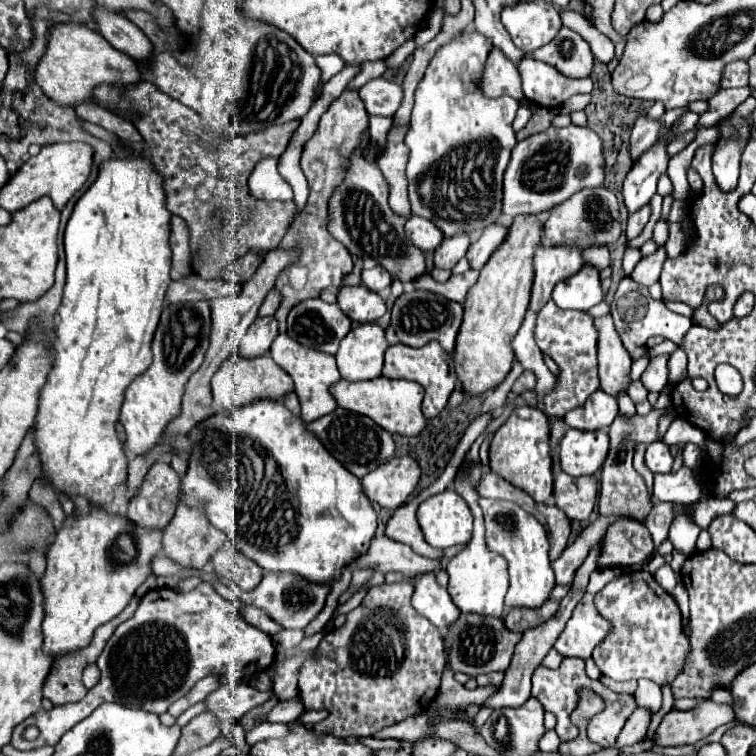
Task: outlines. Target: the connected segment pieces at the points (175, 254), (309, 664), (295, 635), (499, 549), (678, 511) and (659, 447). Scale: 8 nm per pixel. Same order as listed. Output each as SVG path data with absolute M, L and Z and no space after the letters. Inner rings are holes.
M170 218L170 250L172 250L172 280L186 278L190 274L190 240L188 240L188 226L182 218Z
M410 580L370 588L362 604L348 612L344 626L336 632L328 632L316 648L314 656L302 664L298 692L304 708L330 712L320 730L338 738L372 736L386 726L398 724L428 710L430 702L440 690L440 674L444 670L446 656L438 628L434 628L434 624L430 624L412 608L412 592L414 586Z
M282 630L276 636L272 636L276 644L284 644L286 648L294 648L296 644L300 644L302 638L304 638L304 630Z
M480 498L480 508L484 512L484 524L486 524L486 544L492 552L506 558L508 564L508 576L510 576L510 588L504 598L506 608L540 608L548 598L552 588L556 586L554 572L550 568L548 560L548 534L544 526L524 512L520 506L504 500L488 500ZM498 514L504 514L504 524L496 520Z
M704 494L698 502L694 504L674 504L674 516L690 516L690 520L698 525L702 530L706 530L710 520L718 514L730 514L736 508L736 502L730 498L718 500L714 496Z
M662 442L648 444L646 456L644 456L644 464L648 466L648 470L652 474L666 474L666 472L670 472L672 462L674 462L674 458L672 458L672 454L670 454L666 444L662 444Z

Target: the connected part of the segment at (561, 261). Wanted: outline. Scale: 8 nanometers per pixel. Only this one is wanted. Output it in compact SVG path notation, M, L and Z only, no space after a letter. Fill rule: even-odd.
M538 248L534 256L534 286L530 308L538 312L550 300L552 288L582 268L582 248Z

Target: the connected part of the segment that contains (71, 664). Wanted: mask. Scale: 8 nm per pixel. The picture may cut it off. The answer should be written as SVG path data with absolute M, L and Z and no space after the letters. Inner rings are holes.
M134 596L134 598L130 600L130 604L120 612L120 616L116 616L116 618L110 620L106 626L100 626L100 628L94 632L94 638L92 638L92 642L90 642L86 648L82 648L82 650L78 650L78 652L72 652L72 654L68 654L68 656L58 658L56 664L54 664L54 668L52 668L52 672L50 672L48 678L46 678L44 698L48 698L54 706L62 706L62 704L70 704L70 702L82 700L82 698L86 696L86 692L88 692L88 690L84 688L84 684L82 684L82 670L84 670L88 664L94 664L94 662L98 660L98 656L100 656L102 648L106 646L106 640L112 636L114 628L118 628L118 624L122 624L124 620L128 620L128 618L136 612L138 604L140 604L140 600Z

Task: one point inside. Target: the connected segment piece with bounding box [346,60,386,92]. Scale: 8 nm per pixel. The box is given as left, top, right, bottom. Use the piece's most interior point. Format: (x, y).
(370, 70)

